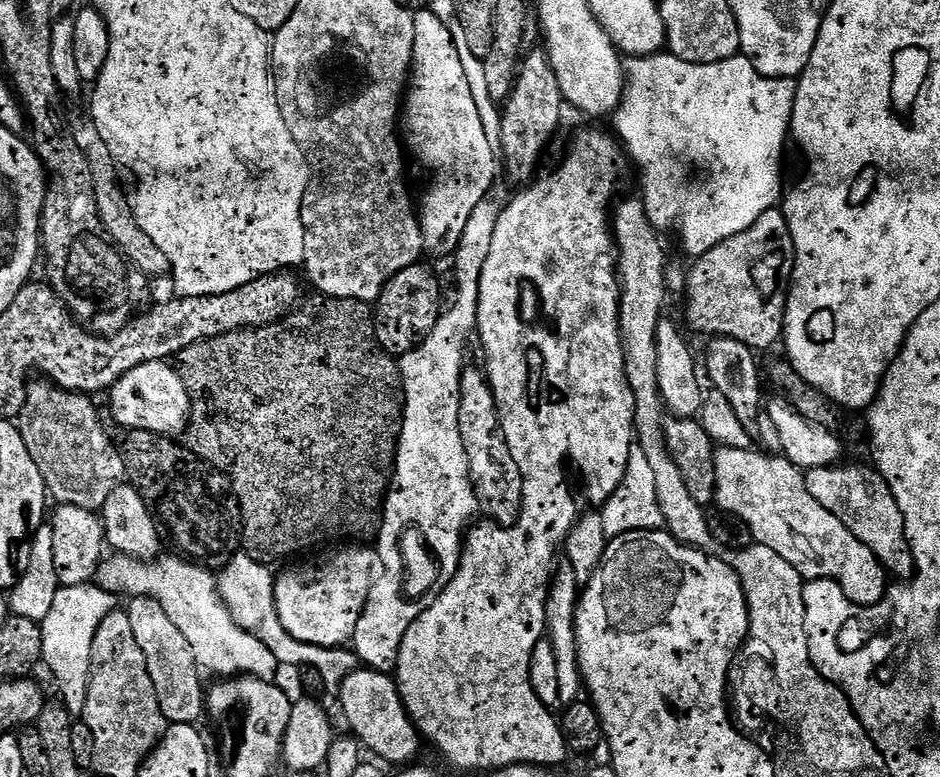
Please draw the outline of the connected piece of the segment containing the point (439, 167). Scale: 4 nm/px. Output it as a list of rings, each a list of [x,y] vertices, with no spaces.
[[[420,10],[415,13],[416,21],[414,22],[414,54],[412,55],[412,71],[410,73],[410,83],[406,88],[406,103],[402,108],[402,136],[412,147],[412,152],[428,167],[428,172],[432,175],[432,181],[428,184],[428,189],[424,192],[424,201],[418,204],[418,219],[420,221],[420,229],[424,235],[424,247],[430,253],[436,256],[451,257],[459,246],[459,240],[463,236],[463,230],[470,220],[470,216],[474,213],[474,208],[478,206],[489,195],[488,187],[492,184],[492,159],[494,153],[490,148],[490,142],[486,142],[486,130],[482,130],[482,118],[478,118],[478,109],[474,106],[474,97],[470,94],[470,85],[466,83],[466,70],[462,70],[462,62],[458,58],[458,40],[438,17],[432,13],[432,10]]]

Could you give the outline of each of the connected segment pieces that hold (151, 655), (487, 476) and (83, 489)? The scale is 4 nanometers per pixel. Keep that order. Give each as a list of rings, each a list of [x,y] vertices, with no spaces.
[[[137,596],[129,604],[132,605],[128,608],[126,622],[148,659],[148,669],[154,678],[162,714],[169,725],[195,725],[196,719],[206,712],[206,688],[200,685],[202,669],[196,663],[190,642],[186,642],[186,634],[182,634],[176,620],[170,618],[168,611],[157,600],[150,602],[149,596]]]
[[[472,366],[463,372],[460,392],[460,430],[466,446],[466,454],[471,464],[472,483],[476,489],[476,499],[485,517],[495,523],[514,528],[520,522],[524,502],[524,475],[504,437],[500,425],[500,415],[496,409],[496,399],[492,385],[483,371]]]
[[[44,380],[37,384],[36,381],[29,383],[22,431],[26,446],[35,458],[36,465],[40,467],[47,495],[51,499],[53,496],[57,505],[104,505],[126,476],[121,449],[112,445],[112,440],[100,421],[99,410],[84,394]]]

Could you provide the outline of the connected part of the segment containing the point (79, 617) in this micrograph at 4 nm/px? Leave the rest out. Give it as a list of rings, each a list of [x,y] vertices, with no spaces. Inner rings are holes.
[[[95,583],[60,587],[54,598],[50,614],[42,622],[43,663],[48,664],[54,679],[60,683],[59,695],[68,711],[73,714],[83,713],[88,704],[88,690],[92,683],[94,665],[92,662],[92,643],[100,633],[104,619],[113,615],[112,607],[118,604],[117,597]]]

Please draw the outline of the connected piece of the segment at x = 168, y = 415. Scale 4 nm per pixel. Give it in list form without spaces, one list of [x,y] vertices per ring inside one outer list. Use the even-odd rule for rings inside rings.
[[[150,360],[129,370],[115,381],[110,396],[112,414],[126,430],[146,432],[152,430],[176,430],[184,422],[186,394],[180,380],[172,374],[172,366],[165,366],[159,360]]]

